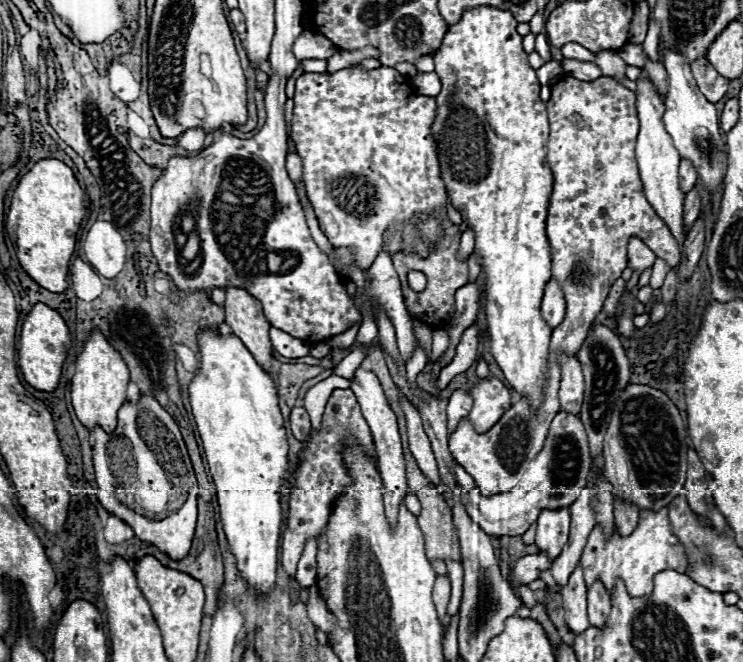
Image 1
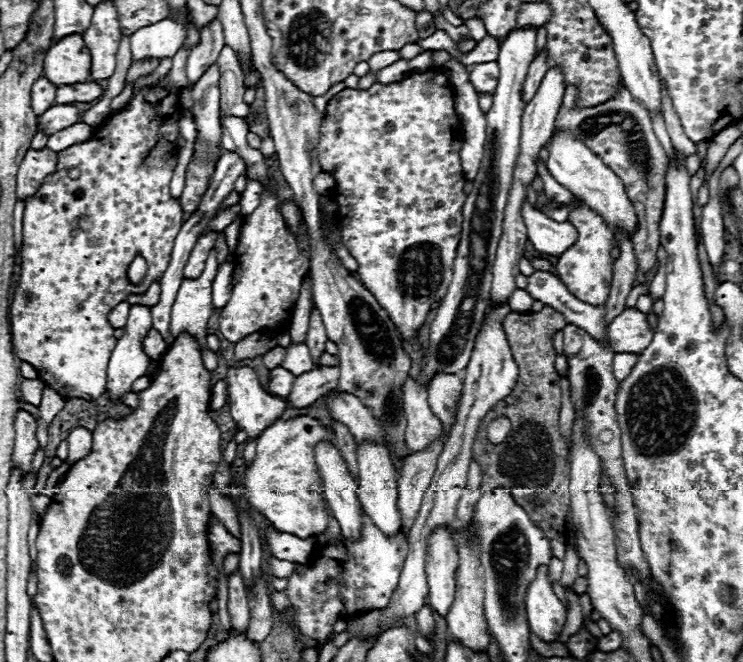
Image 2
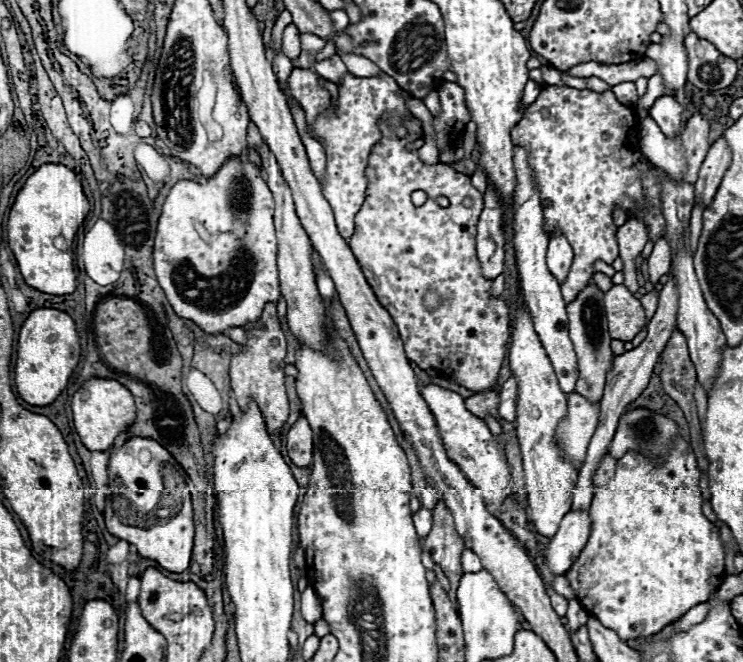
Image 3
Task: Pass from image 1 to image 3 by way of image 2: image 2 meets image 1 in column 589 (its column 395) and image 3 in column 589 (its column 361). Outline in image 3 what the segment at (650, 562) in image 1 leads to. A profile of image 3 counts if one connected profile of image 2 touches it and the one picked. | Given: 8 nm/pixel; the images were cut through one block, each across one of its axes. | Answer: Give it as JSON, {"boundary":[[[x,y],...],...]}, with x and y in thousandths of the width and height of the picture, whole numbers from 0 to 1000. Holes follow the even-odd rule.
{"boundary":[[[910,662],[902,686],[886,701],[853,680],[843,683],[829,698],[826,722],[799,743],[794,764],[794,813],[770,858],[762,864],[762,873],[781,912],[840,970],[888,955],[931,915],[950,909],[972,882],[974,825],[969,816],[969,798],[945,776],[948,755],[939,740],[942,719],[931,674],[921,662]]]}

